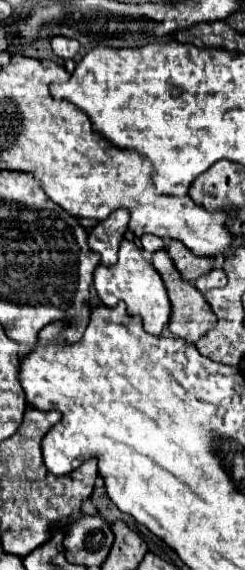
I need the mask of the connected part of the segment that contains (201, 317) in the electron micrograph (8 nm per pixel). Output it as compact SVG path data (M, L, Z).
M164 249L162 251L156 251L152 255L152 265L160 273L160 277L164 281L164 287L168 291L168 297L170 297L170 305L172 305L172 313L170 313L170 321L168 321L170 333L174 333L176 337L186 339L188 343L196 343L210 329L214 329L216 315L212 313L210 305L204 301L202 293L196 291L194 285L184 285L184 281L180 281L180 273L176 273L176 267L172 265L172 261L168 261L168 253L164 253Z

